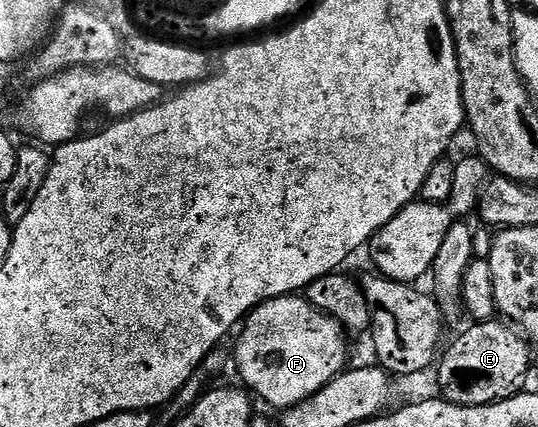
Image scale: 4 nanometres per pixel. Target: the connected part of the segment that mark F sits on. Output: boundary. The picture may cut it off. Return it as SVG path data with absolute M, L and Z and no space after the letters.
M302 295L266 300L242 321L242 328L243 333L235 344L233 364L239 367L239 376L244 380L242 383L256 397L259 395L265 403L278 410L305 402L348 367L348 333L335 319L326 316Z

